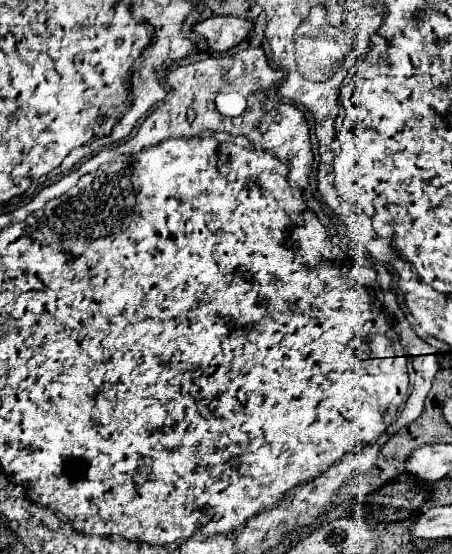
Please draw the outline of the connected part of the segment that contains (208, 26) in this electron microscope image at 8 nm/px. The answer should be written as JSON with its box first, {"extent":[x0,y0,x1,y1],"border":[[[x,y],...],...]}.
{"extent":[194,16,254,52],"border":[[[214,16],[194,26],[198,34],[202,34],[208,46],[216,52],[224,52],[236,44],[240,44],[248,32],[252,30],[254,22],[238,16]]]}

